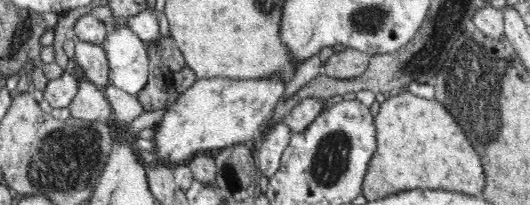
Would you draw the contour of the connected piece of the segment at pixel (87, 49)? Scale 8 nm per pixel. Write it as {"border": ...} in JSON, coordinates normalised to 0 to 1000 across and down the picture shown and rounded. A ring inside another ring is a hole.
{"border":[[[143,200],[142,307],[149,312],[166,385],[191,429],[208,405],[208,332],[198,234],[192,220]]]}

